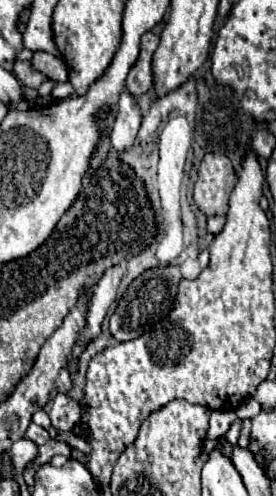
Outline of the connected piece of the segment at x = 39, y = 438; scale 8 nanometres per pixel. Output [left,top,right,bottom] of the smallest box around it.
[25,423,49,445]

